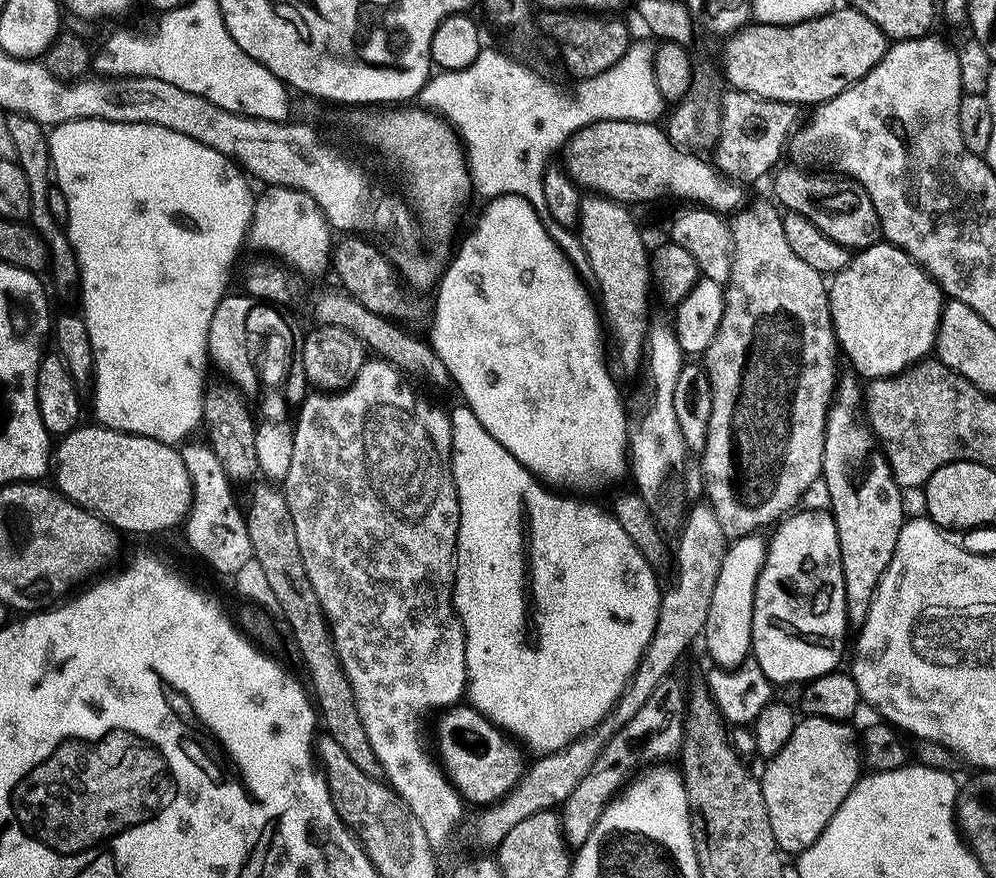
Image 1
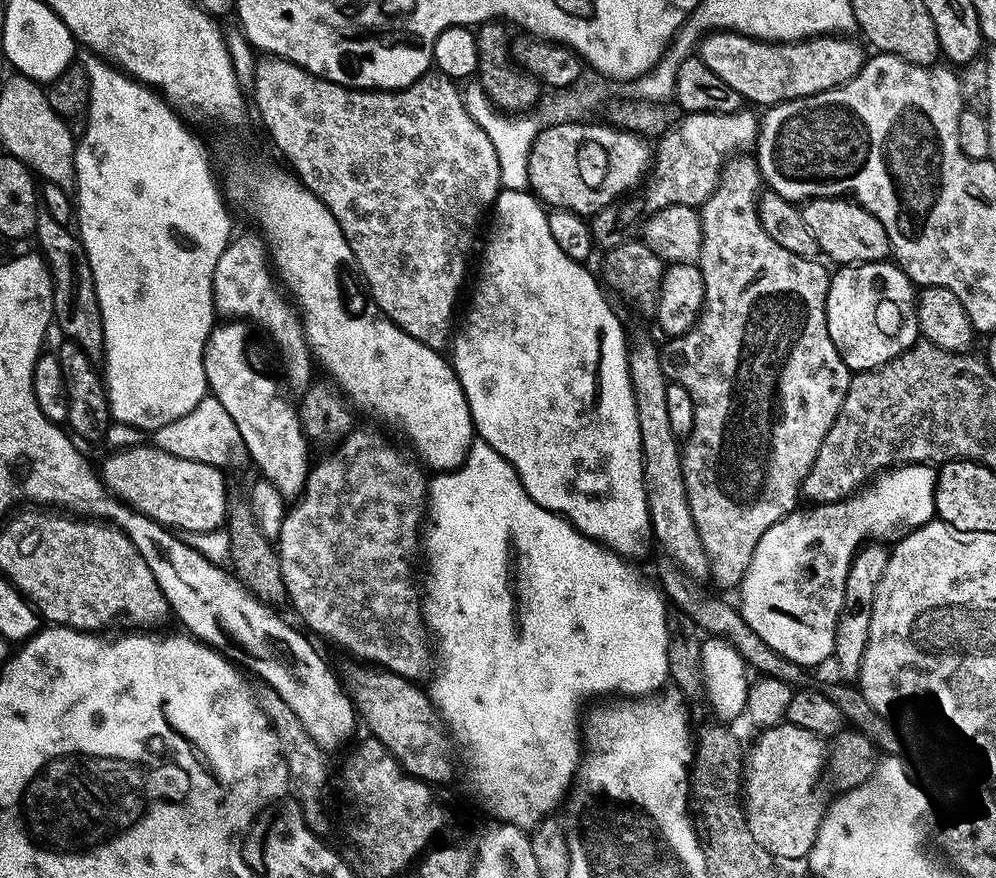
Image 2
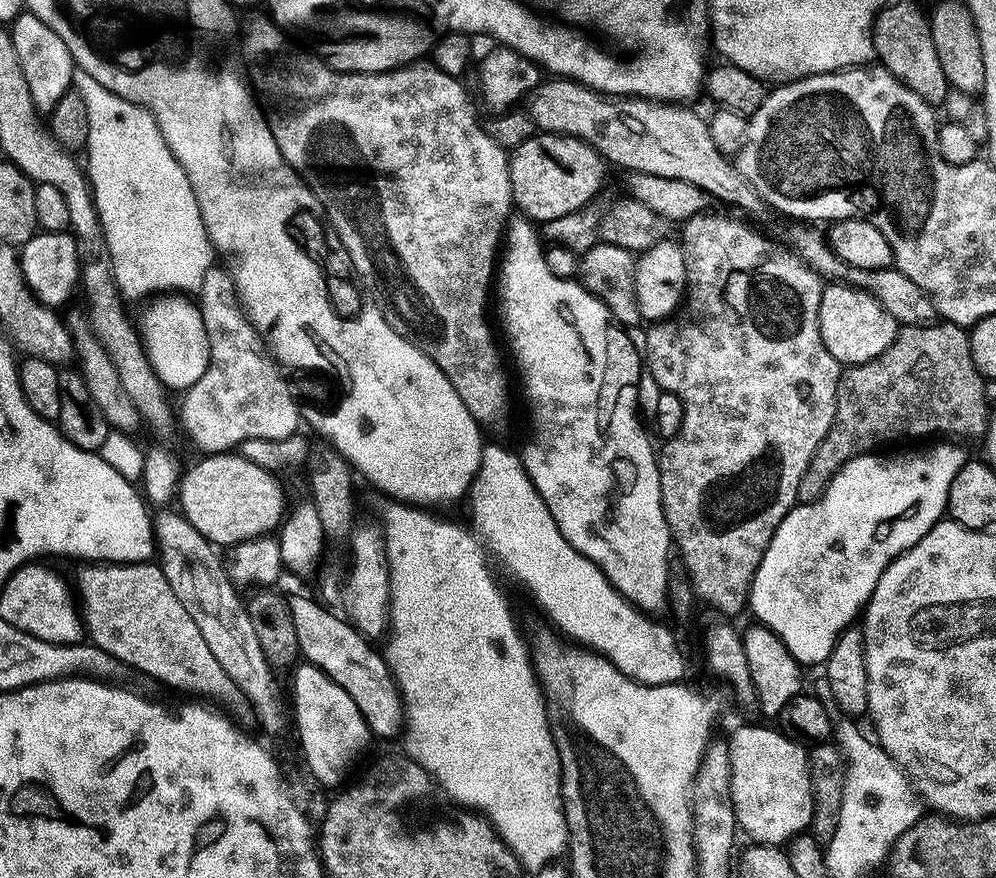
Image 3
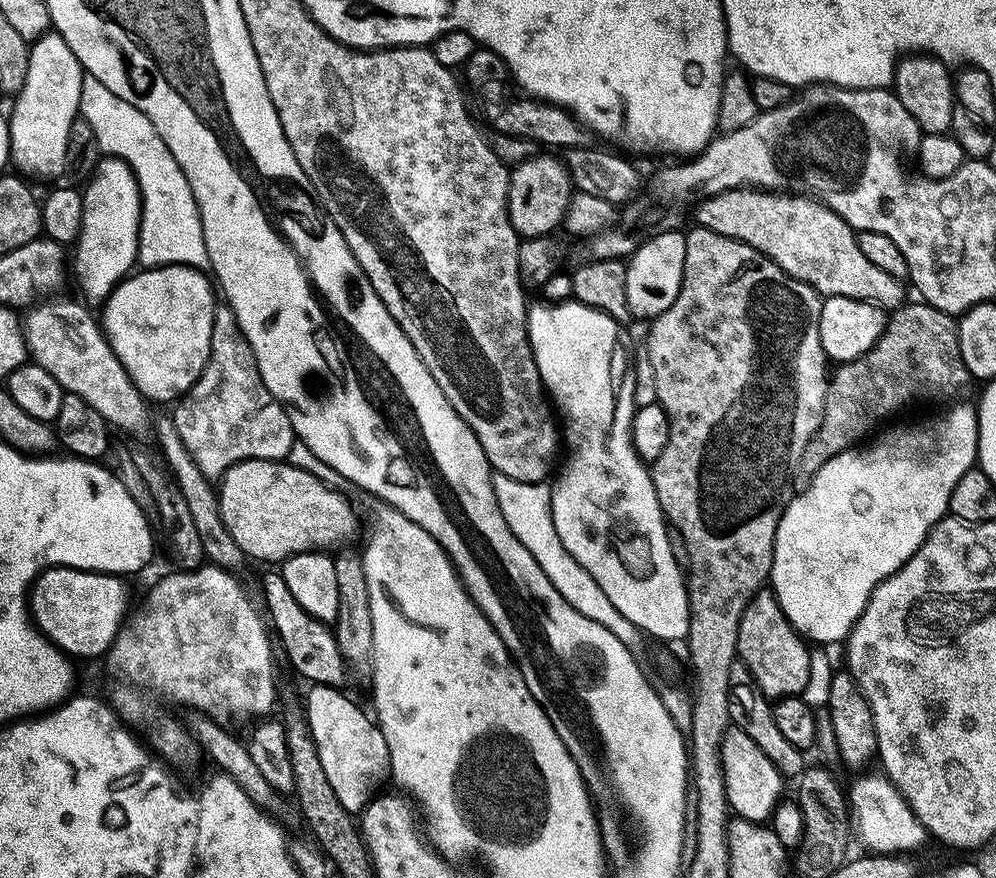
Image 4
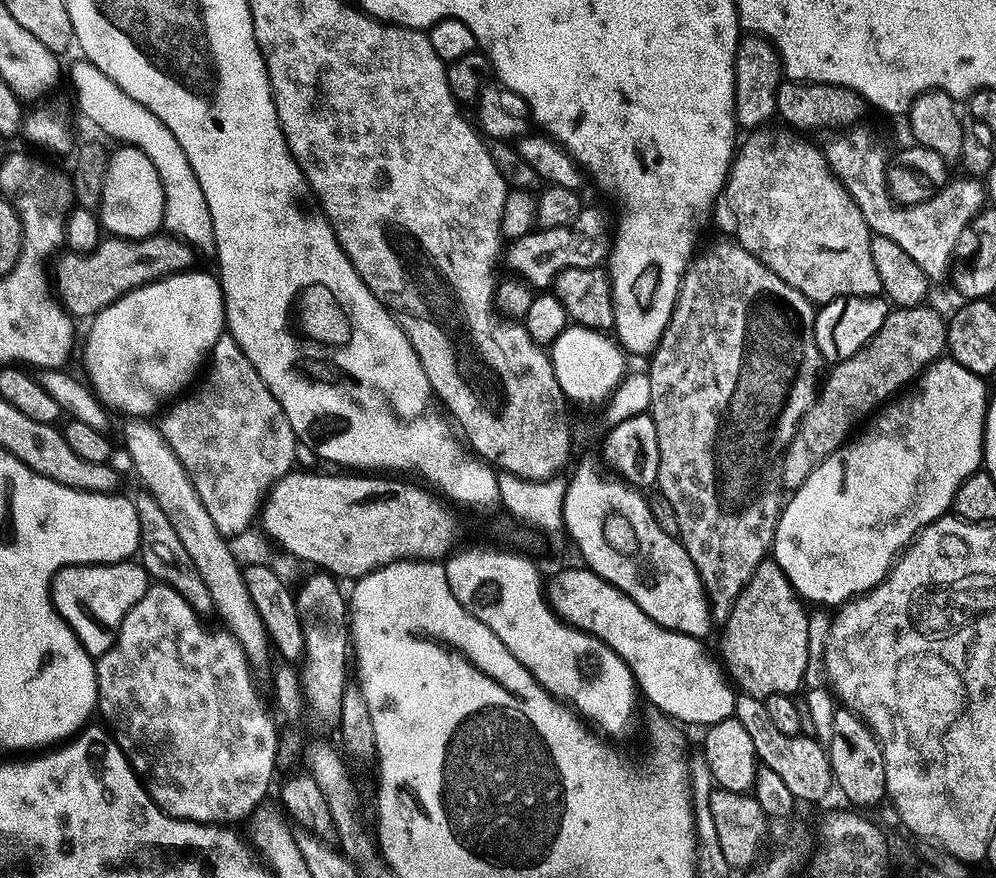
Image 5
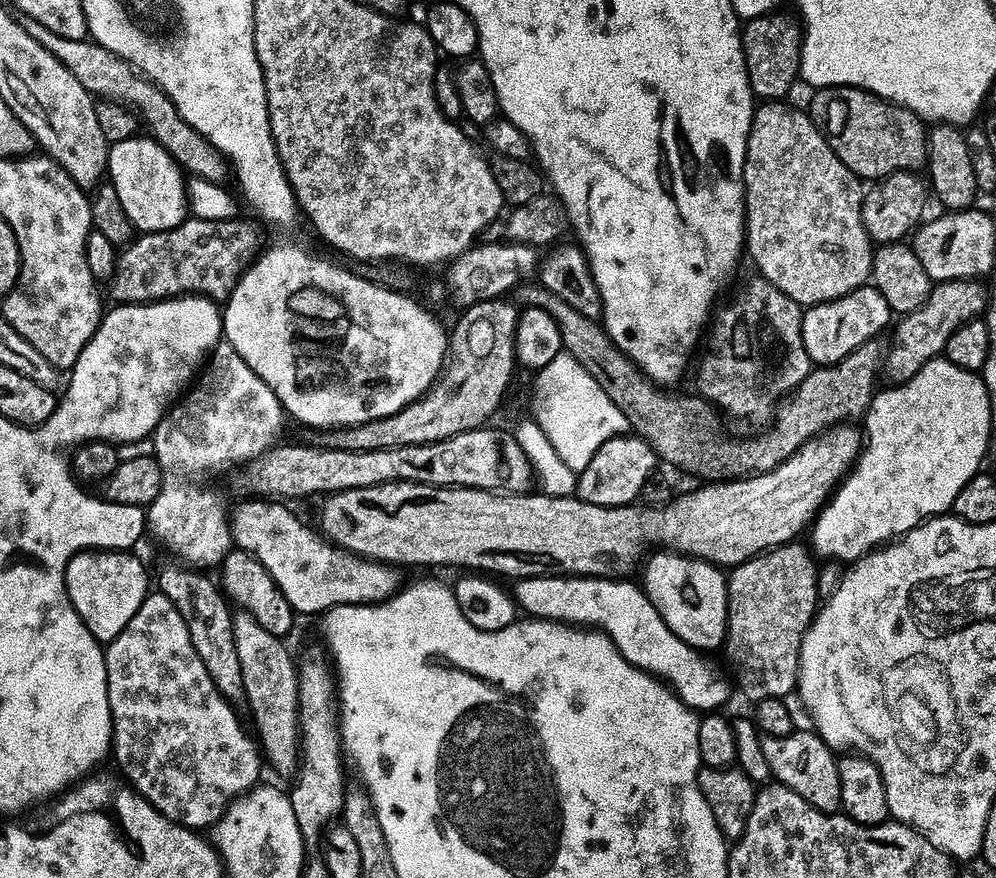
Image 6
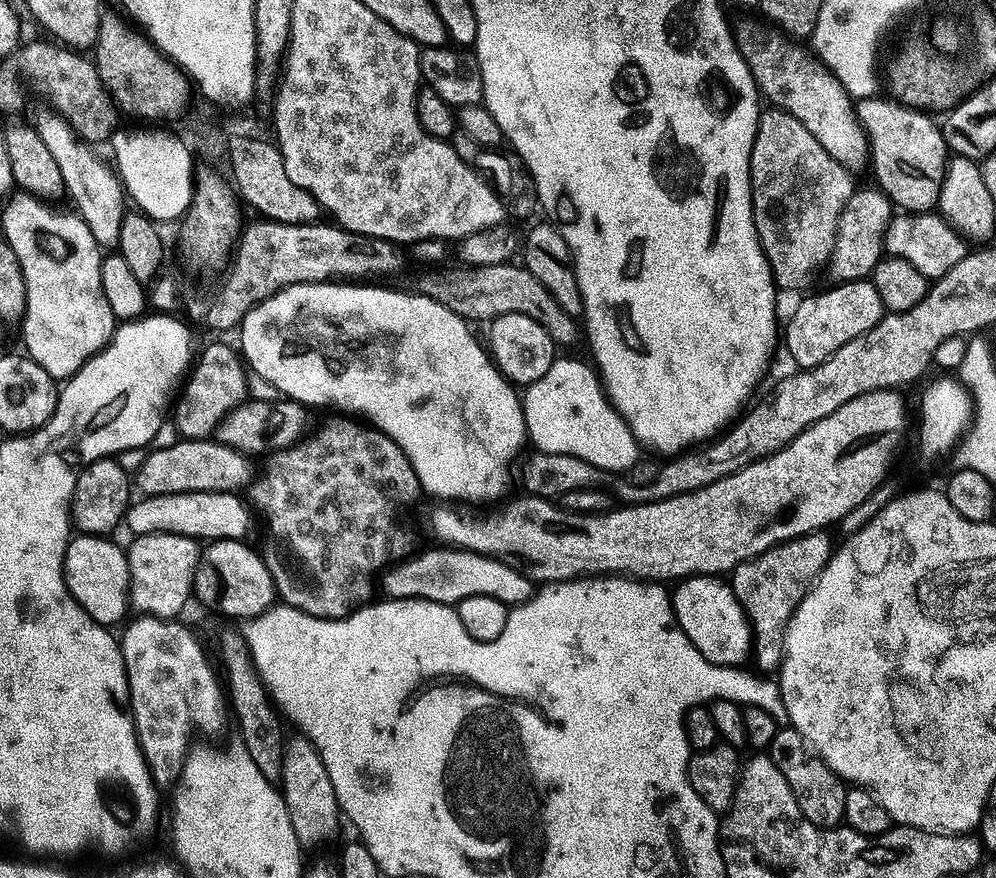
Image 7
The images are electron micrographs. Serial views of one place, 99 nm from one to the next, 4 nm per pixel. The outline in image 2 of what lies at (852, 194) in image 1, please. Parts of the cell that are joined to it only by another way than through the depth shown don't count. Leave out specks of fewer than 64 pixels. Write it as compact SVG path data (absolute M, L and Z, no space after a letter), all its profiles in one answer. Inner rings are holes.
M851 198L843 200L810 200L803 205L802 211L806 226L810 226L810 234L814 234L821 253L825 257L828 255L836 263L836 266L883 264L892 256L892 243L886 234L886 226L882 226L882 222L878 222L878 218L874 218L874 214L870 214L855 200Z

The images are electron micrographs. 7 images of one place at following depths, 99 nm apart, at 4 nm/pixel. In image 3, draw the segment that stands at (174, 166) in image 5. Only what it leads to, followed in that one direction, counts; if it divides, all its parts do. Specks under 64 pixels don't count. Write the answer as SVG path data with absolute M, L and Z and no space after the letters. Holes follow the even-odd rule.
M82 71L75 73L75 91L86 102L90 116L90 136L86 149L86 173L95 195L97 214L104 228L113 264L113 278L125 301L144 300L161 294L199 294L206 274L214 266L212 239L204 225L200 197L192 187L192 180L176 158L158 122L142 106L118 98L102 82Z

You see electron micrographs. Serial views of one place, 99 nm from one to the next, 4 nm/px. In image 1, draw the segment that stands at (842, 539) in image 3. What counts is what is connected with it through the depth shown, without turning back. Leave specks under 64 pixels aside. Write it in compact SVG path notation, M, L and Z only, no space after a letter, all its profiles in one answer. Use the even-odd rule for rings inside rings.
M831 511L824 512L800 512L789 515L779 525L776 537L771 537L768 545L768 557L766 566L758 578L758 594L754 602L754 634L752 635L752 656L762 668L762 674L766 676L773 686L780 684L800 684L807 686L812 680L822 678L826 674L837 671L844 660L844 643L848 640L850 625L848 622L848 611L846 610L846 582L842 570L842 550L840 549L840 531L836 525L836 519L832 517Z

